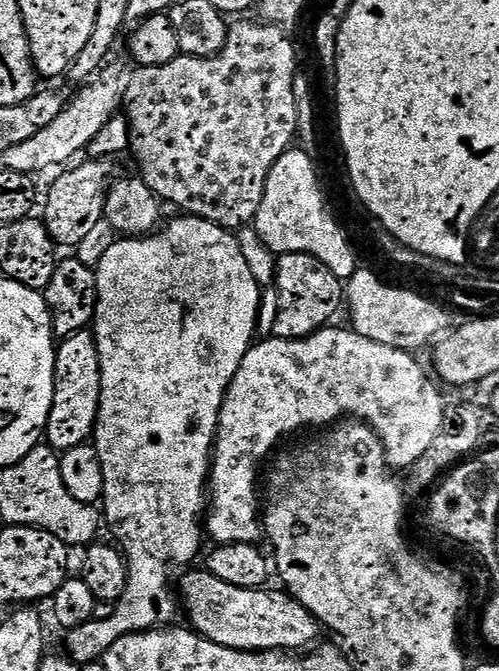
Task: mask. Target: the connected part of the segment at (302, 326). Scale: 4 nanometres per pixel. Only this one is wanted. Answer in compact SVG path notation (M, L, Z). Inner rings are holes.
M288 253L277 261L276 287L278 286L278 304L280 310L276 316L281 338L301 339L312 332L325 327L334 314L343 307L346 292L340 281L309 254Z

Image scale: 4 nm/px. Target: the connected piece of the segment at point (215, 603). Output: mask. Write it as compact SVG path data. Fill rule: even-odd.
M196 570L185 571L179 577L181 580L180 588L178 580L178 596L182 601L183 611L185 608L192 619L191 627L204 639L218 642L218 646L243 652L285 651L289 654L311 649L317 643L315 640L322 633L321 625L287 591L242 589L241 586L232 586L221 578L216 578L207 570L192 571Z

